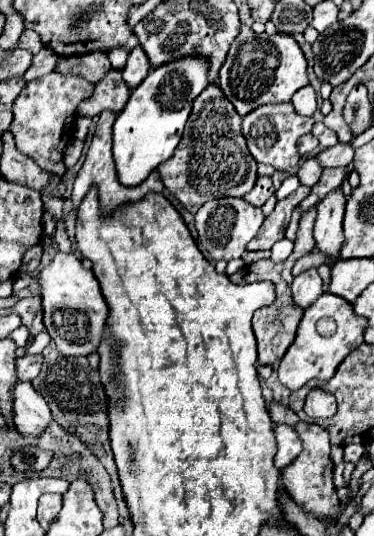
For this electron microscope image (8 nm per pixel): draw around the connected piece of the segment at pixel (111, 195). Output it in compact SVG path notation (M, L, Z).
M104 111L104 115L98 117L98 127L96 127L96 133L94 133L94 139L92 139L92 145L86 153L86 159L84 159L84 165L74 181L74 189L72 189L72 203L74 207L78 207L82 203L82 199L86 197L86 193L90 191L90 187L96 187L98 189L98 201L100 201L100 213L104 217L108 217L118 205L122 203L136 203L140 199L144 199L148 193L162 193L164 191L164 185L160 183L160 177L158 177L158 171L154 171L144 185L140 187L132 187L132 189L126 189L126 187L120 187L120 181L116 179L116 169L114 169L114 163L112 163L112 125L114 125L114 119L116 115L108 115L108 111Z

